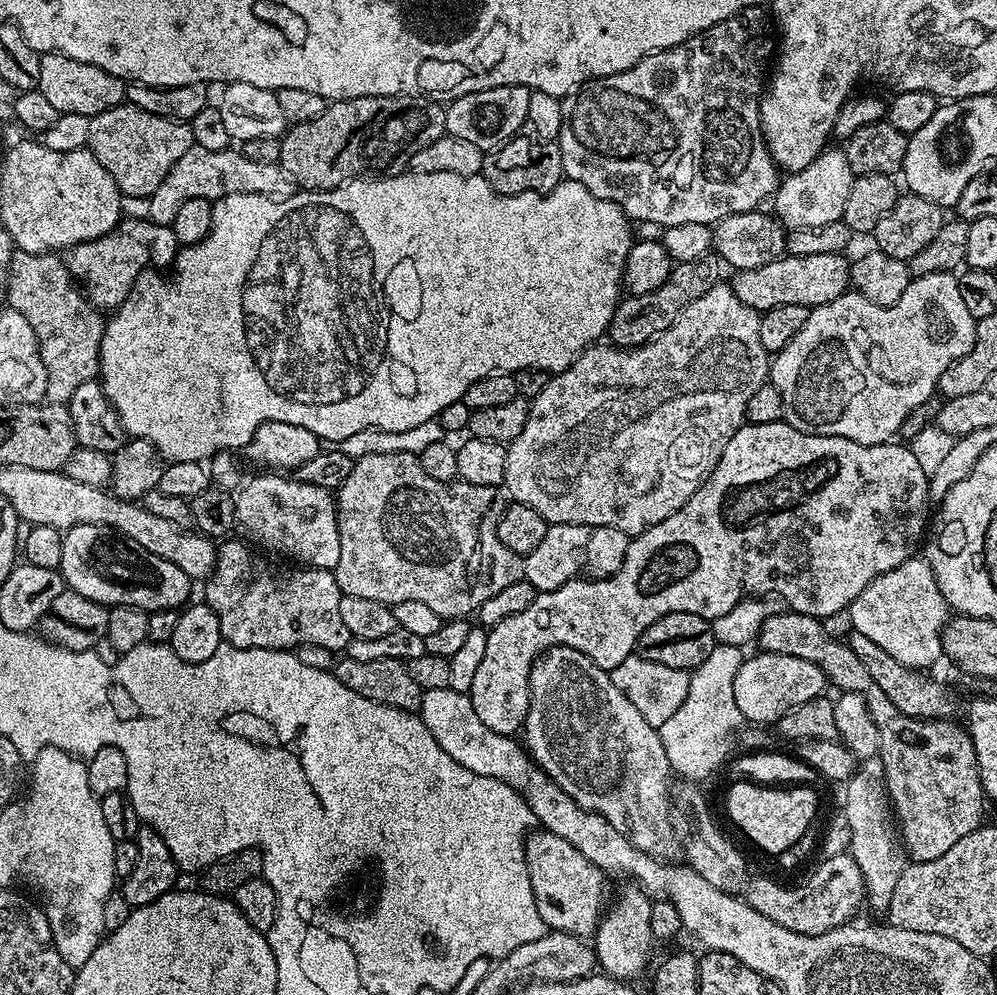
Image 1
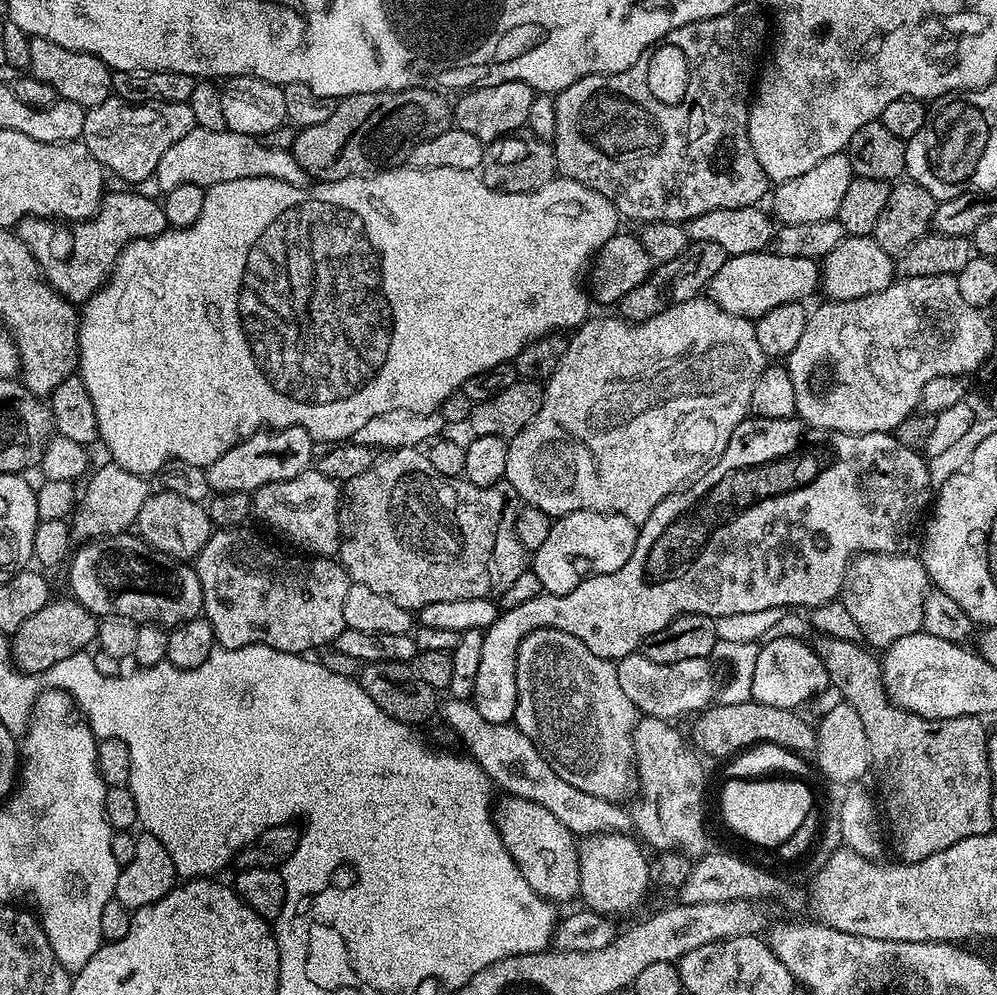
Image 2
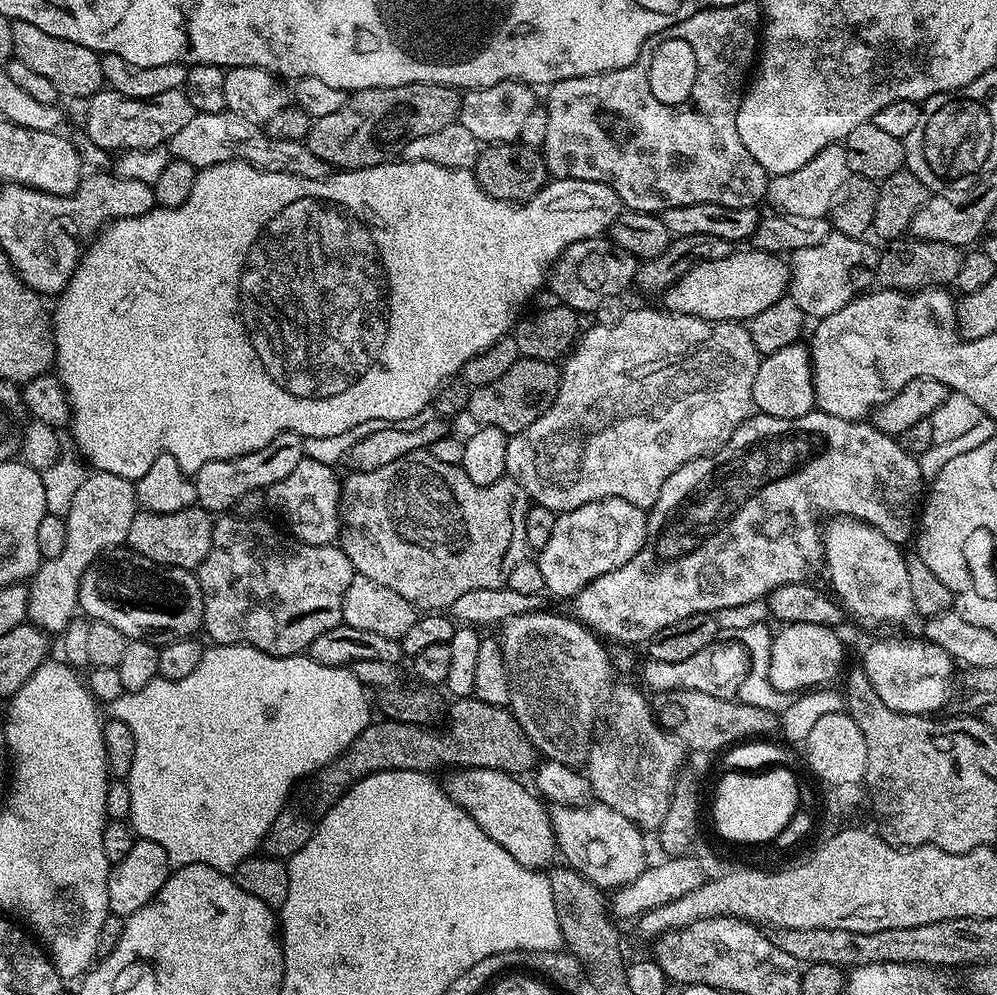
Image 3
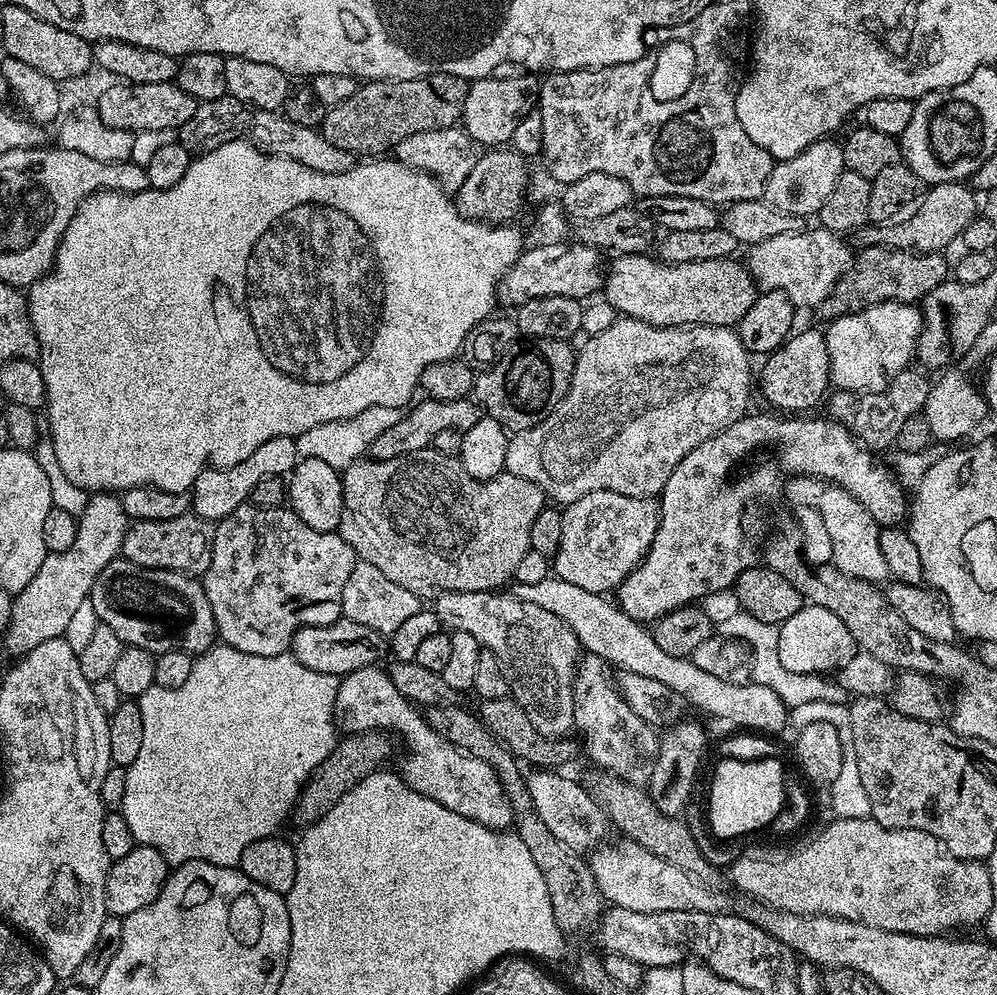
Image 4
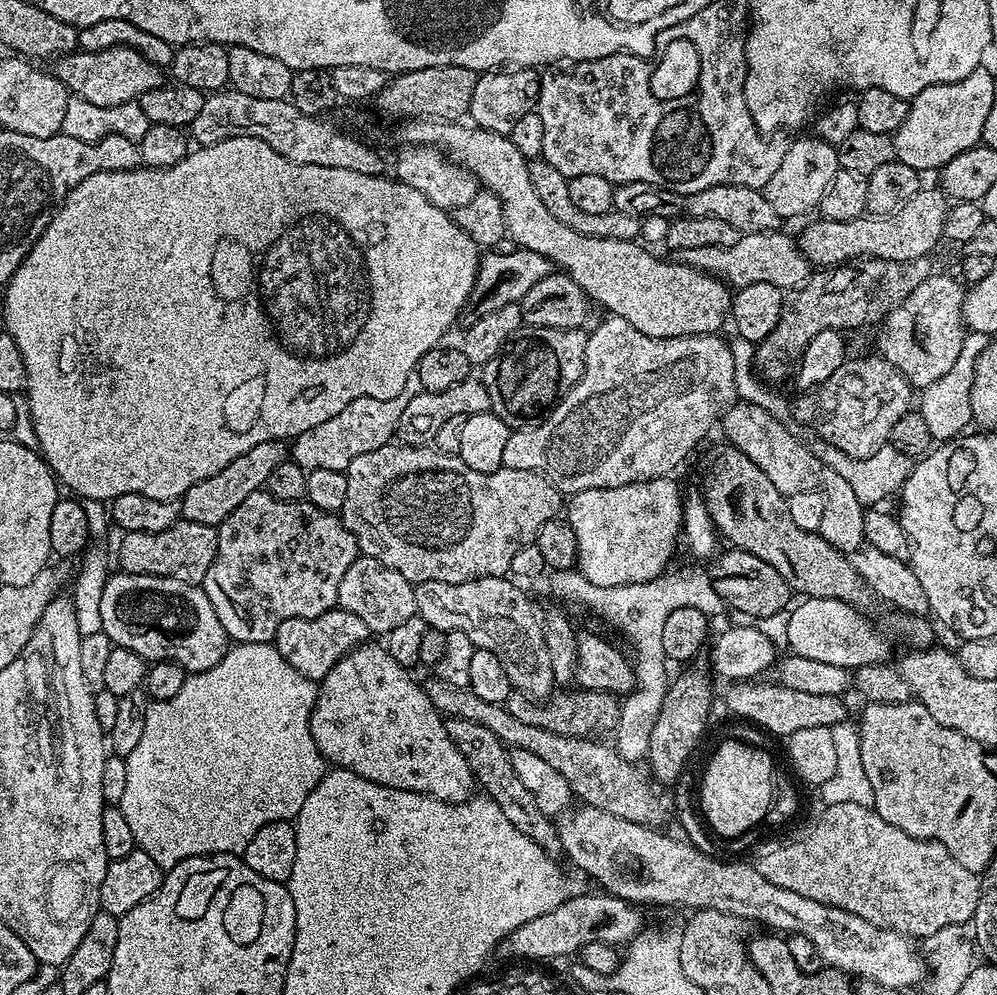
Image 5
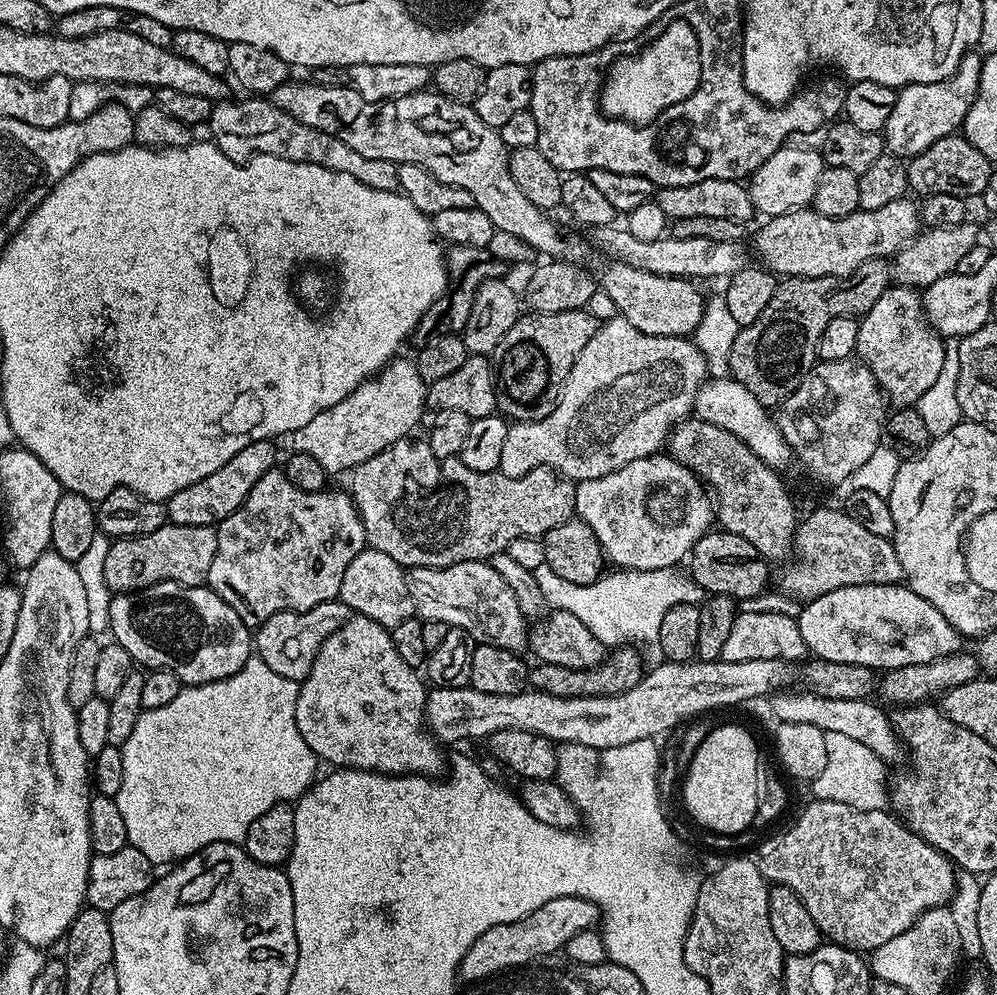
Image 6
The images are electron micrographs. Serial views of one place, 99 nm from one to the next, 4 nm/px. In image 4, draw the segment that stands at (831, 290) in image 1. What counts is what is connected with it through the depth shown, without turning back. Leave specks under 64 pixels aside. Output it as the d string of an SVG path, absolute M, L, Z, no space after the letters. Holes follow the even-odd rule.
M648 254L617 255L611 261L604 277L602 296L608 299L612 308L617 308L621 317L630 320L641 320L650 326L659 328L682 328L686 324L705 324L715 328L732 328L739 325L742 314L754 306L758 295L758 285L752 273L739 259L699 260L698 262L682 262L681 264L665 264L659 258Z

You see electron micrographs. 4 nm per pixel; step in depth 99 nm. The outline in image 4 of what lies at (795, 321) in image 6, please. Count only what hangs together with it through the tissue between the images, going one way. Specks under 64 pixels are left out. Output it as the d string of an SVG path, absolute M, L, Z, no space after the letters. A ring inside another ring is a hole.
M864 246L859 249L860 257L851 261L850 267L845 272L843 278L834 286L834 290L829 296L821 302L818 312L819 315L835 318L845 316L851 312L857 312L863 308L869 308L875 304L881 304L887 300L897 300L899 304L916 304L923 301L934 286L942 286L942 282L949 279L950 264L943 259L945 258L938 252L907 252L901 248L886 248L883 246Z

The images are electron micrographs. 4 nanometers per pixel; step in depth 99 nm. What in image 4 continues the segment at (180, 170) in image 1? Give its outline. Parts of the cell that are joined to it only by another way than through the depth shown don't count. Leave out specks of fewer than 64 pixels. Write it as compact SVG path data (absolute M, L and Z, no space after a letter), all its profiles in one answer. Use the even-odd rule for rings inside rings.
M230 95L197 103L194 118L190 118L190 122L183 124L178 131L179 144L186 146L186 150L193 154L214 150L228 139L243 138L271 155L302 162L302 166L310 166L310 170L318 170L322 174L342 174L354 167L353 153L342 150L342 146L334 146L334 142L324 137L323 131L298 126L298 122L290 122L279 111L267 112L261 108L251 108L249 104Z

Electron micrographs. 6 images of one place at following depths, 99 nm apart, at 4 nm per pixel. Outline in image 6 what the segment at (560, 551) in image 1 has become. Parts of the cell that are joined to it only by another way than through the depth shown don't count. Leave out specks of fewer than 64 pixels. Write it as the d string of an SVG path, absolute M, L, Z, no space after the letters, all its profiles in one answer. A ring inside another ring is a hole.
M657 454L655 456L647 456L646 458L638 458L618 470L606 474L602 478L590 478L589 480L579 481L576 484L576 516L584 520L586 526L590 526L590 530L594 530L594 538L600 543L600 551L604 553L611 563L612 560L616 563L615 567L617 569L645 572L646 570L658 570L659 568L675 568L681 563L679 560L683 556L685 559L691 553L692 548L698 542L698 538L705 536L713 527L714 500L710 495L709 489L705 487L699 476L692 473L686 466L682 466L673 456Z

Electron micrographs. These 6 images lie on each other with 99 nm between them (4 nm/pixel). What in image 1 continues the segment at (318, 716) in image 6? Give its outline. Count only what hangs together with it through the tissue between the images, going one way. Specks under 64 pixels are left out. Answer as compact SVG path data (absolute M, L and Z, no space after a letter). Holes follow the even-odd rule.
M547 830L533 831L524 841L524 853L530 886L534 890L534 902L545 929L581 938L591 937L600 925L600 917L606 908L606 873L594 866L594 862L590 862L582 850L570 846L566 838L558 838L558 834Z

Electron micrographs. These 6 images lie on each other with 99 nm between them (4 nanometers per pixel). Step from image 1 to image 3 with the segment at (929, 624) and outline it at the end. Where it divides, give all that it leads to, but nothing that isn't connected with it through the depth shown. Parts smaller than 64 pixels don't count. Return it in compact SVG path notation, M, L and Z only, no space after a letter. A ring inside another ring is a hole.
M836 516L829 520L832 521L823 525L822 539L824 564L828 568L828 580L832 583L831 591L835 599L864 624L900 624L907 616L911 617L913 611L910 574L906 570L905 553L901 545L890 542L886 534L870 526L866 520L856 520L853 516Z

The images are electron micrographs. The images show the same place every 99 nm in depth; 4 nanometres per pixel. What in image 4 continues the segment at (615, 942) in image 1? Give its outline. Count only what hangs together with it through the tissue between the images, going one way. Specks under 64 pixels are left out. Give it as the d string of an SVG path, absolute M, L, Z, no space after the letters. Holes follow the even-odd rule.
M560 770L529 771L526 779L530 802L538 818L542 818L542 822L546 822L548 829L554 833L554 838L559 838L561 842L566 842L566 846L584 854L595 849L605 839L606 813L591 791L587 792L578 781L562 773Z

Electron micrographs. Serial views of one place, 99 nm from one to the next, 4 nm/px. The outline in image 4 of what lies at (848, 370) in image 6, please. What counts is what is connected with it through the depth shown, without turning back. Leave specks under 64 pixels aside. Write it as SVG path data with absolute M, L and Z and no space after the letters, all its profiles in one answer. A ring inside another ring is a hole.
M909 366L896 375L884 387L882 392L842 392L833 391L827 397L827 415L840 424L844 424L853 436L869 450L876 448L892 448L898 438L898 430L902 430L906 418L921 415L926 406L926 398L930 394L932 384L923 376L923 371L915 372L915 367Z

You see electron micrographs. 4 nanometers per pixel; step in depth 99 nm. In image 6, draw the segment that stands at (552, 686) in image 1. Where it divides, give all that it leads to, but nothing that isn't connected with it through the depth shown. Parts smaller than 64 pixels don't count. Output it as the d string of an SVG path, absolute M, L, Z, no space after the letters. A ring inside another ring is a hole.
M467 560L449 568L411 568L404 576L419 619L438 621L454 628L462 628L476 644L498 646L517 654L527 647L530 631L528 620L521 612L514 592L487 561Z

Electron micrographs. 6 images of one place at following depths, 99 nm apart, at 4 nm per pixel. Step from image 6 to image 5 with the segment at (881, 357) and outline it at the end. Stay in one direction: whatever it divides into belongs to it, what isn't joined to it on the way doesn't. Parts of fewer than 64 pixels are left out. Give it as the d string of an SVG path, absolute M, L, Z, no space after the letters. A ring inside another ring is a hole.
M955 275L952 276L928 276L926 282L914 286L906 298L898 301L879 325L879 355L897 368L916 390L938 382L938 378L942 378L942 374L948 373L954 362L958 362L958 354L962 354L966 325L960 303L964 301L966 288Z

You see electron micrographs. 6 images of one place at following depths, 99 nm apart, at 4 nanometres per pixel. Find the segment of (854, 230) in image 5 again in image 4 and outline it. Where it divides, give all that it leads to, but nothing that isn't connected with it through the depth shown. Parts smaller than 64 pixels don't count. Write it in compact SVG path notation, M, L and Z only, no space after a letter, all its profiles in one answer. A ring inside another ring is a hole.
M967 183L934 184L924 193L924 201L906 218L906 222L886 224L883 226L865 226L860 229L858 239L864 246L883 246L901 248L907 252L943 253L947 244L961 239L970 226L970 222L978 215L978 196Z

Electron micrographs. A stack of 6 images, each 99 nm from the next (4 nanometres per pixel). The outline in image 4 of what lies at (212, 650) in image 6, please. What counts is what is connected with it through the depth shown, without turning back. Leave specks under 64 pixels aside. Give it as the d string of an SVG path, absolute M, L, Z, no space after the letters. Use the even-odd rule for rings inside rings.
M117 558L110 561L98 574L90 599L97 611L99 623L110 626L110 630L114 630L114 634L118 634L118 638L123 640L125 645L133 648L148 648L158 643L160 628L164 632L173 632L174 635L180 636L179 647L189 654L206 652L217 643L214 610L210 610L203 583L191 576L183 576L181 572L143 568L129 560Z

